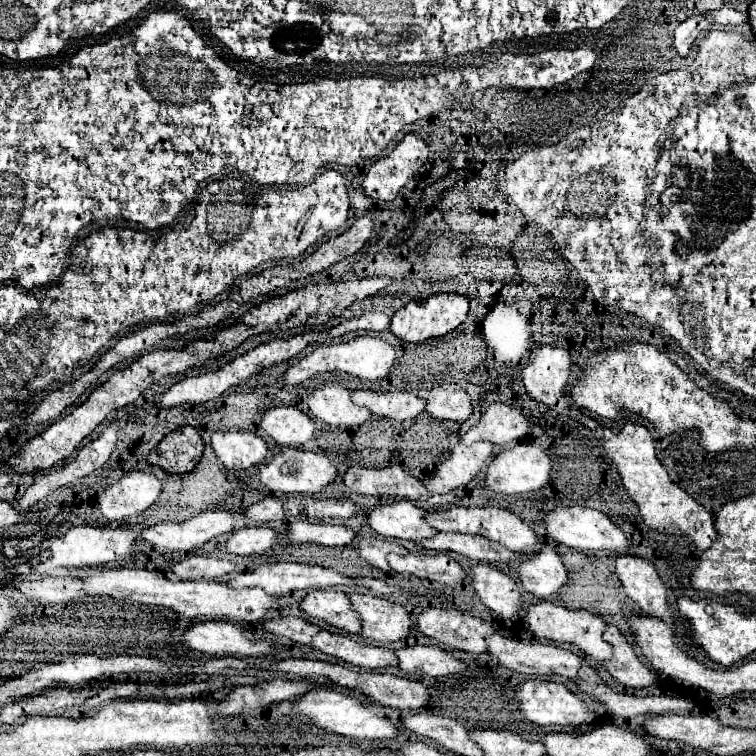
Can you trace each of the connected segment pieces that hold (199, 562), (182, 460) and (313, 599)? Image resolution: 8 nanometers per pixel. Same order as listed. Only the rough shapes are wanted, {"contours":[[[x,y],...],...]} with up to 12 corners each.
{"contours":[[[190,556],[174,564],[178,580],[224,580],[234,564]],[[192,426],[164,436],[146,462],[168,474],[190,472],[204,450]],[[310,590],[300,602],[312,618],[356,634],[360,616],[344,592]]]}

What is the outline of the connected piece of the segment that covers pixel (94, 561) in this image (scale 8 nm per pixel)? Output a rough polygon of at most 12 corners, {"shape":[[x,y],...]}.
{"shape":[[70,528],[34,571],[82,568],[132,552],[136,532]]}

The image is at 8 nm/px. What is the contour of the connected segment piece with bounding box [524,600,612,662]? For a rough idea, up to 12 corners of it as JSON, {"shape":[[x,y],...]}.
{"shape":[[552,602],[528,606],[530,632],[574,644],[592,660],[612,658],[606,622]]}

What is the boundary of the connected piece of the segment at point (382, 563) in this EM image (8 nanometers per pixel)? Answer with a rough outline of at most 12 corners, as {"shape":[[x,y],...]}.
{"shape":[[362,538],[358,542],[360,558],[382,572],[390,572],[388,552],[408,554],[392,540]]}

